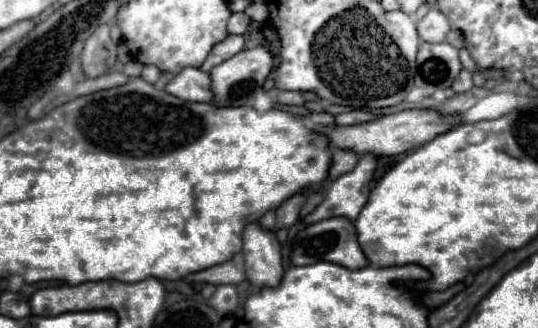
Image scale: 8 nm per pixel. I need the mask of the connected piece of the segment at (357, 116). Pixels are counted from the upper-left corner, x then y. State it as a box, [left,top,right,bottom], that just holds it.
[335,111,379,127]

